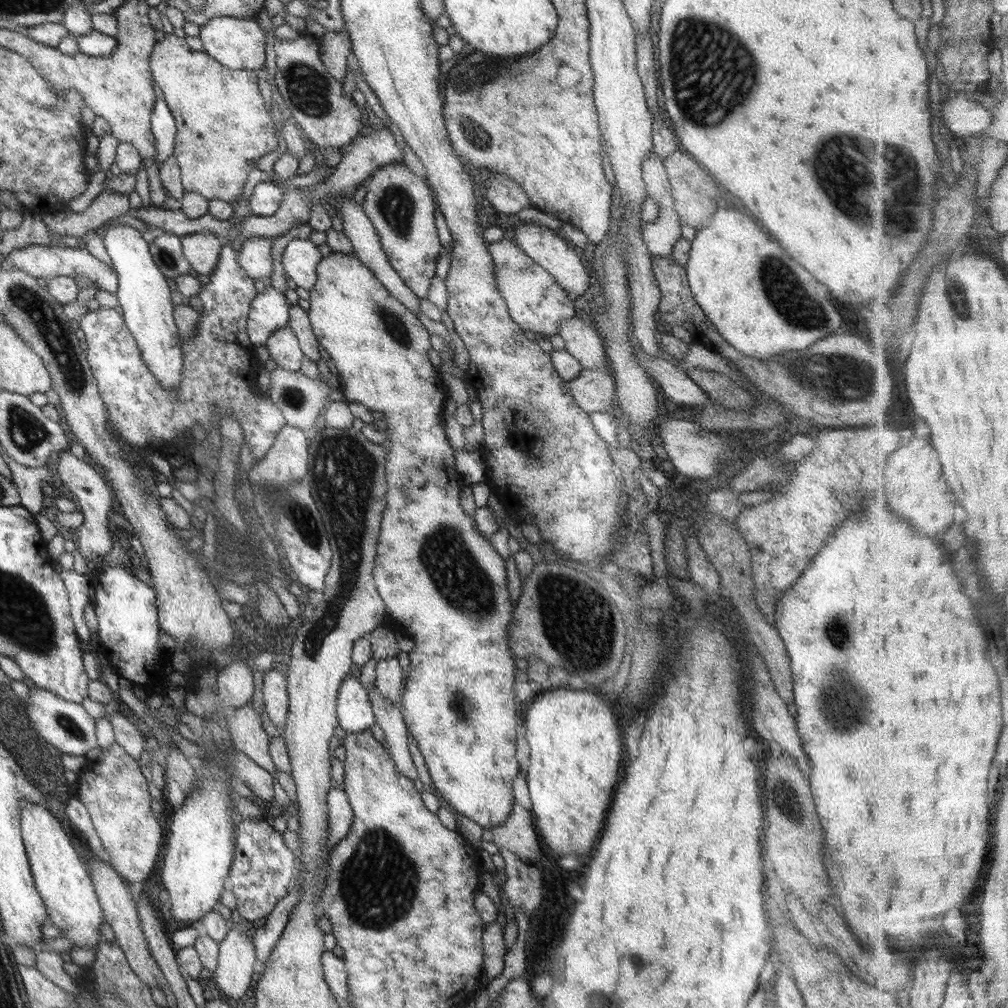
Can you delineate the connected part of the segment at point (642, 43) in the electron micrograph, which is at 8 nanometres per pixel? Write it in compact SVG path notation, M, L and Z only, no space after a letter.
M643 33L635 34L634 38L635 68L644 90L646 107L651 114L657 113L657 78L655 78L655 66L653 65L653 53L649 35Z

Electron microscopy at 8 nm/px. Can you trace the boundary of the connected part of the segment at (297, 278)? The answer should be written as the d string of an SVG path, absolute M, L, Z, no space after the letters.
M293 238L287 242L281 254L281 265L287 278L305 291L311 290L317 280L315 267L322 260L317 246L310 240Z

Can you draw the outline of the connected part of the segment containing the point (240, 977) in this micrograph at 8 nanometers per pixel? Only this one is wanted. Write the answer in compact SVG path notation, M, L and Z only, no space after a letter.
M235 925L225 933L223 940L218 943L217 964L212 970L219 992L236 1002L245 994L251 984L251 976L257 969L252 935L246 939L240 930Z

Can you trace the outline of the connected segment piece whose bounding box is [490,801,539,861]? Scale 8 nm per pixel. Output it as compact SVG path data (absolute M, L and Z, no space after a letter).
M514 801L507 820L491 828L491 836L493 836L491 842L498 849L505 848L513 851L521 860L531 861L539 848L533 824L530 811L523 809Z

